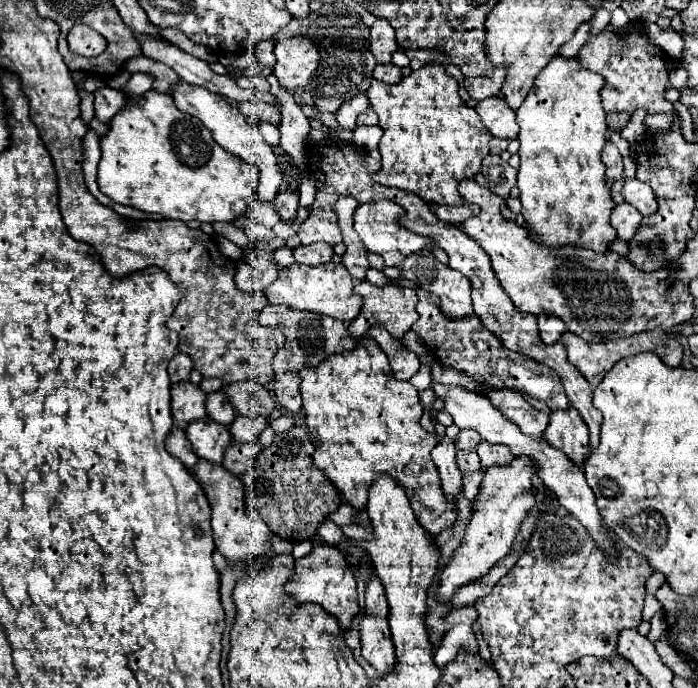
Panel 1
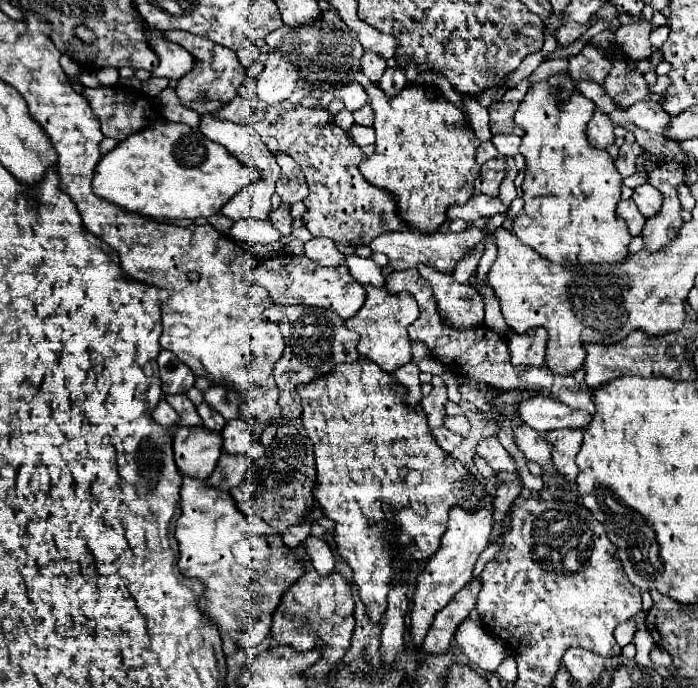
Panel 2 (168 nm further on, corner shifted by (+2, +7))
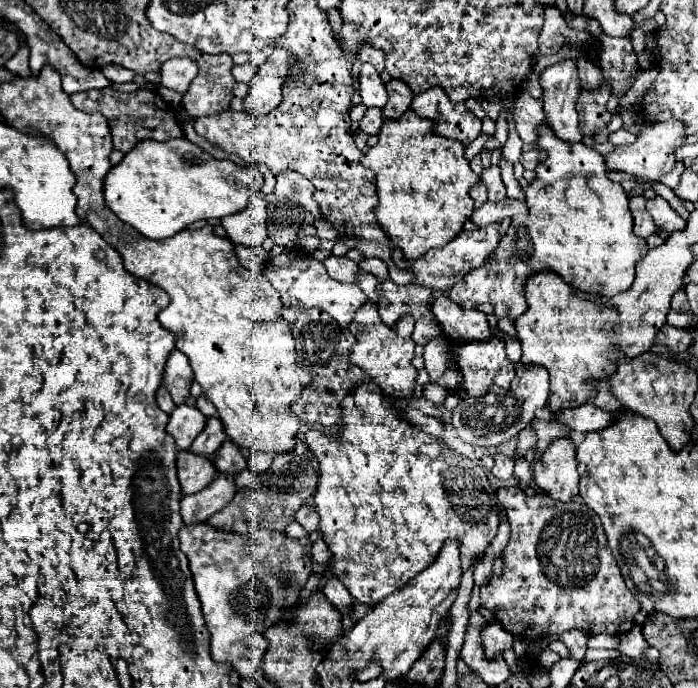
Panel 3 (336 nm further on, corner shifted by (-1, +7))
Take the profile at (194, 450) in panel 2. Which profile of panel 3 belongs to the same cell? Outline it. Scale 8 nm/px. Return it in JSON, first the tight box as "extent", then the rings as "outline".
{"extent":[176,450,216,496],"outline":[[[186,450],[178,452],[176,466],[178,466],[178,480],[180,480],[182,496],[200,492],[216,476],[214,466],[210,466],[208,458],[198,458],[196,454],[190,454]]]}

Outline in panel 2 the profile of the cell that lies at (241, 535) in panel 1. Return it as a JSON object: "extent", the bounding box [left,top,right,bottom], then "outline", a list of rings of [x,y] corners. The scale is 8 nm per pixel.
{"extent":[175,476,301,654],"outline":[[[185,476],[181,484],[181,516],[177,522],[175,538],[179,542],[179,568],[183,570],[183,576],[201,578],[207,586],[205,602],[199,602],[203,614],[215,620],[221,630],[227,630],[235,645],[247,650],[249,654],[270,633],[270,614],[281,604],[281,594],[285,594],[285,590],[301,576],[299,560],[291,554],[291,550],[283,544],[281,536],[263,518],[247,518],[229,492],[207,486],[205,480],[191,476]]]}

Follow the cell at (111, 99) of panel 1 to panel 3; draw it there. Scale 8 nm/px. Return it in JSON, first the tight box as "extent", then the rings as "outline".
{"extent":[70,90,184,154],"outline":[[[82,90],[70,96],[74,106],[84,112],[100,112],[112,130],[114,148],[122,154],[128,154],[140,140],[170,140],[170,138],[184,138],[182,126],[172,110],[172,106],[156,92],[156,90],[142,90],[142,92],[118,92],[118,90]]]}

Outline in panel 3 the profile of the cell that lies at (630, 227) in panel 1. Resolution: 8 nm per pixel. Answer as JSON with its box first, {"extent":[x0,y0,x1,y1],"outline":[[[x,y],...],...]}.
{"extent":[630,198,656,238],"outline":[[[630,198],[630,210],[634,216],[634,234],[640,238],[648,238],[650,234],[656,232],[656,224],[650,216],[650,212],[646,210],[646,198]]]}

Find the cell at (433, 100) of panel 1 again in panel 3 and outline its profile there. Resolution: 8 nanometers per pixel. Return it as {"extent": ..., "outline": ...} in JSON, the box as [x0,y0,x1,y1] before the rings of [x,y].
{"extent":[362,110,480,260],"outline":[[[408,110],[406,114],[402,114],[402,118],[396,118],[394,122],[384,122],[378,138],[378,144],[372,146],[362,158],[362,164],[376,172],[378,206],[374,208],[374,214],[380,228],[390,238],[392,248],[402,250],[406,260],[416,260],[426,250],[434,246],[444,246],[460,234],[464,222],[474,210],[474,200],[470,198],[468,190],[476,182],[480,182],[480,178],[464,160],[464,146],[450,138],[438,138],[436,134],[432,134],[430,120],[418,118],[412,110]]]}

